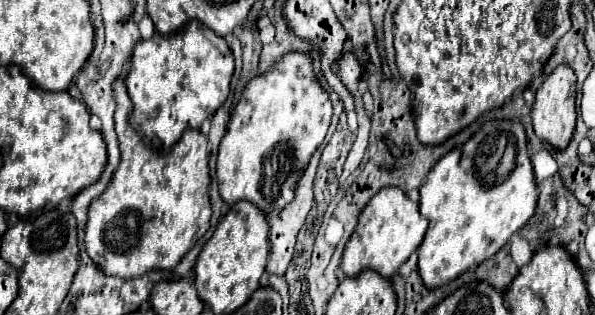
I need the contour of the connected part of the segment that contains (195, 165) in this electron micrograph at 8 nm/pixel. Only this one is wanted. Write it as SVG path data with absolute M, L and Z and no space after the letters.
M121 72L119 78L113 82L113 96L117 102L115 130L119 136L121 162L107 190L89 206L85 224L85 248L89 258L103 274L117 278L135 278L149 270L173 270L181 262L181 258L195 246L195 242L203 238L203 234L211 226L211 202L209 202L211 178L207 168L209 162L207 138L199 130L193 128L185 130L183 138L173 146L169 154L155 154L151 148L147 148L141 134L131 122L133 104L127 96L123 78L125 72Z

